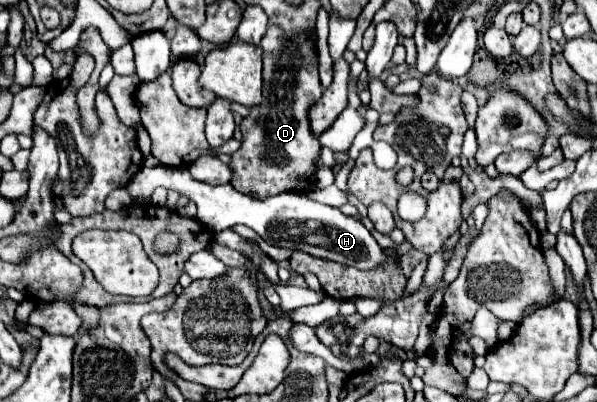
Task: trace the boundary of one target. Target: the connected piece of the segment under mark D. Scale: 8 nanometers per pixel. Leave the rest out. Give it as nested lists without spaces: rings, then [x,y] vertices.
[[[271,26],[259,44],[263,48],[263,102],[251,108],[249,118],[243,118],[241,148],[235,154],[231,154],[231,162],[229,162],[229,168],[233,172],[231,186],[251,198],[269,198],[287,190],[307,192],[313,186],[311,178],[315,176],[317,170],[321,146],[309,130],[307,112],[321,98],[323,88],[317,72],[317,48],[313,46],[315,42],[311,40],[315,40],[315,36],[307,36],[307,34],[291,36],[277,26]]]

